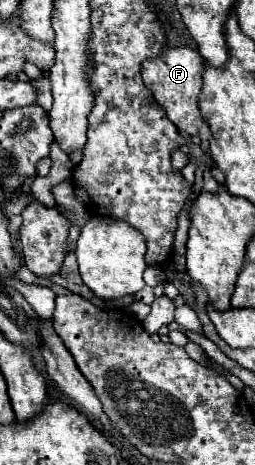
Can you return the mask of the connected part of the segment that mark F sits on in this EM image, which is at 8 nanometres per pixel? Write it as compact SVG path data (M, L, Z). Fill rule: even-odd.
M170 48L158 60L148 60L142 64L142 78L146 88L152 92L156 104L166 112L166 116L176 124L176 128L192 138L198 138L202 130L206 132L206 124L200 118L198 94L202 86L202 70L204 58L192 48Z

